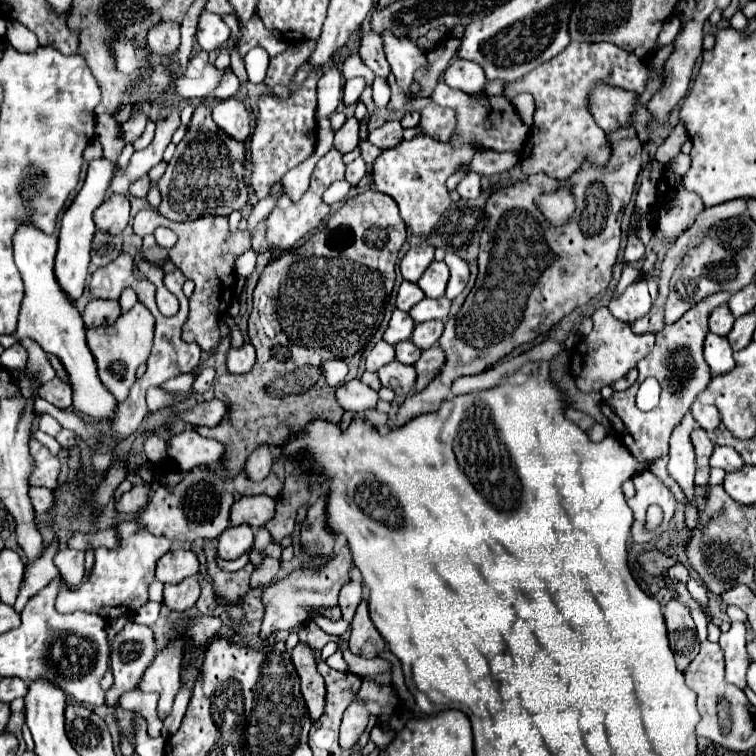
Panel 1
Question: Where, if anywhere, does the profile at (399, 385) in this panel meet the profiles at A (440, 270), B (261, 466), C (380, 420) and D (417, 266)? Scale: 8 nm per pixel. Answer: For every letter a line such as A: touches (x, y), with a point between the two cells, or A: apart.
A: apart
B: apart
C: apart
D: apart

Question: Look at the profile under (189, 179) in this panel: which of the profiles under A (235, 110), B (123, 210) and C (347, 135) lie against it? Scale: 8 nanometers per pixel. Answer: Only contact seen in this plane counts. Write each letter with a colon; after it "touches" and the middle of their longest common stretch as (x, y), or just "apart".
A: touches (221, 129)
B: apart
C: apart

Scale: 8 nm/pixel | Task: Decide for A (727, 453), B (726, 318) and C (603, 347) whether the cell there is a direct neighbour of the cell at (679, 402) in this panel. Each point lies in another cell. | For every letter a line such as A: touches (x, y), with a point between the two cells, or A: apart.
A: apart
B: touches (711, 312)
C: touches (648, 353)

